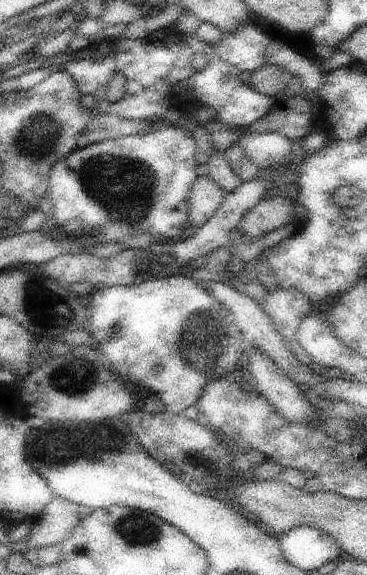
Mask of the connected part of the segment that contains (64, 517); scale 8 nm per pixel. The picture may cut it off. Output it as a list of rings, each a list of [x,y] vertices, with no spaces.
[[[55,496],[42,510],[41,516],[33,522],[31,532],[26,538],[30,542],[29,548],[43,548],[60,545],[68,540],[74,526],[81,520],[78,504],[66,498]]]

